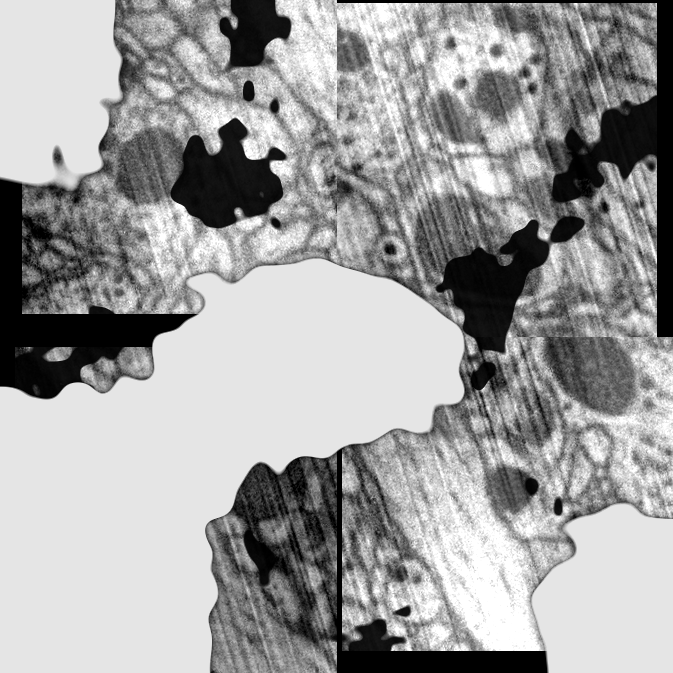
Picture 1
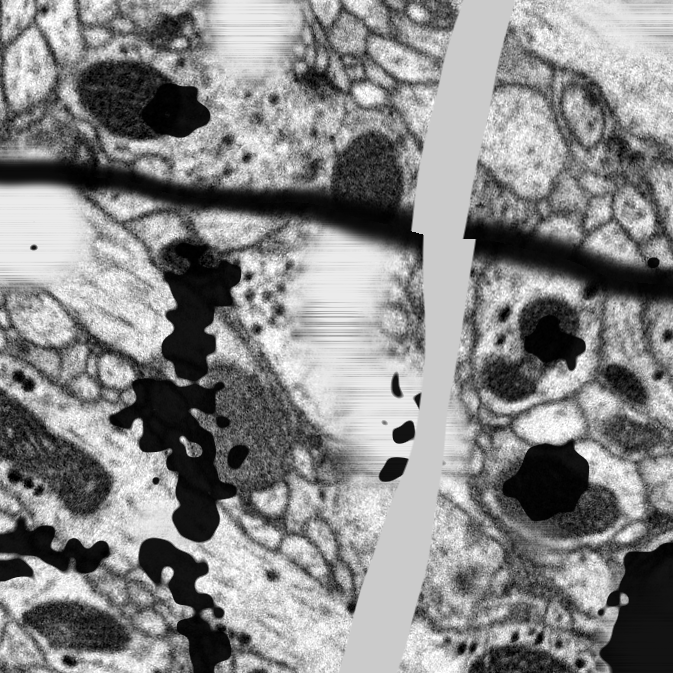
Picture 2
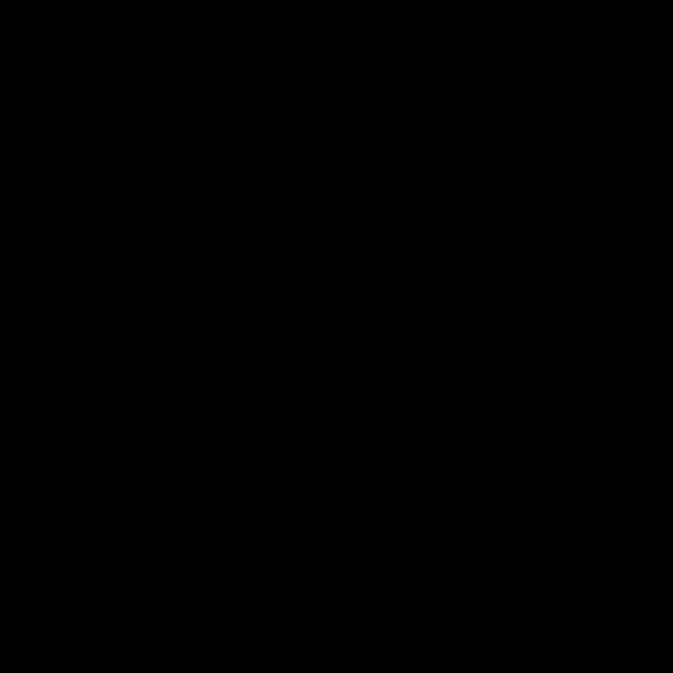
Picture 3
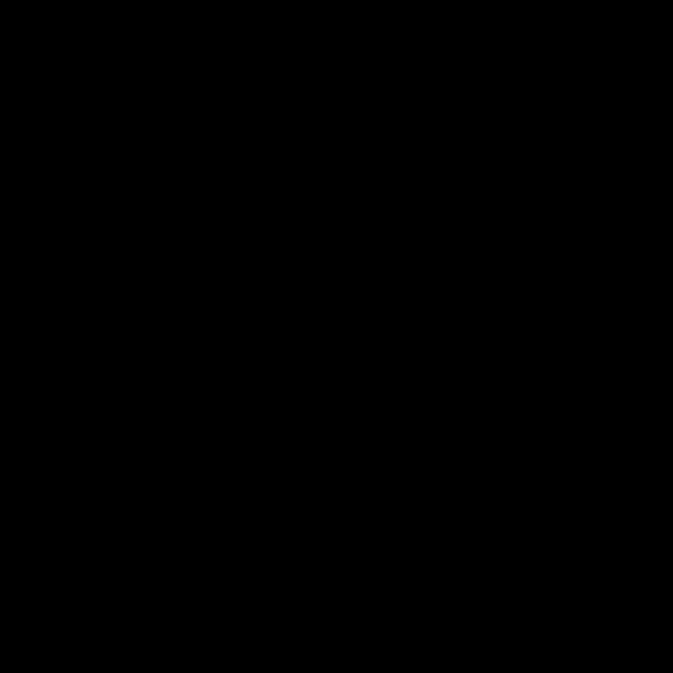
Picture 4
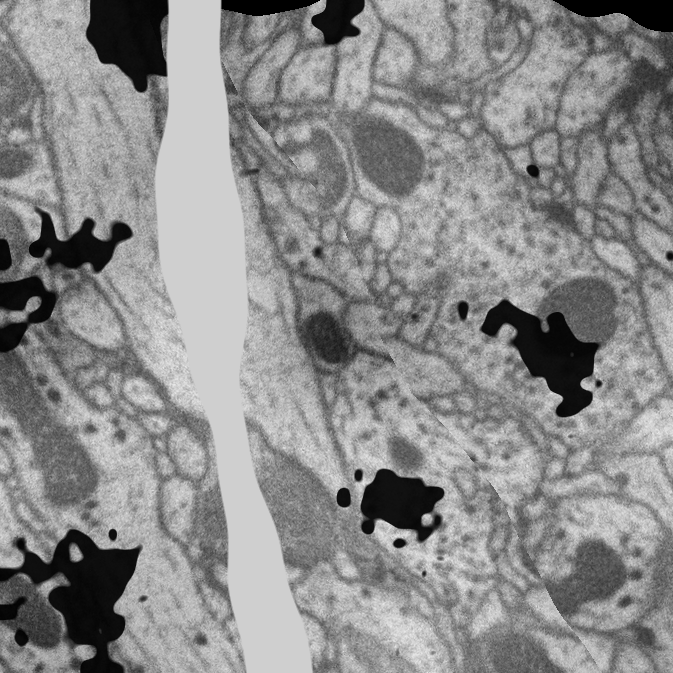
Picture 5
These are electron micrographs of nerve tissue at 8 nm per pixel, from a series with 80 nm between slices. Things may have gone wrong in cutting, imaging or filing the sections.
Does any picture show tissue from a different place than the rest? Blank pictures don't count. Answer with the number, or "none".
none

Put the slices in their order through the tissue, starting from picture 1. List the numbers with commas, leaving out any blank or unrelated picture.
1, 2, 5

